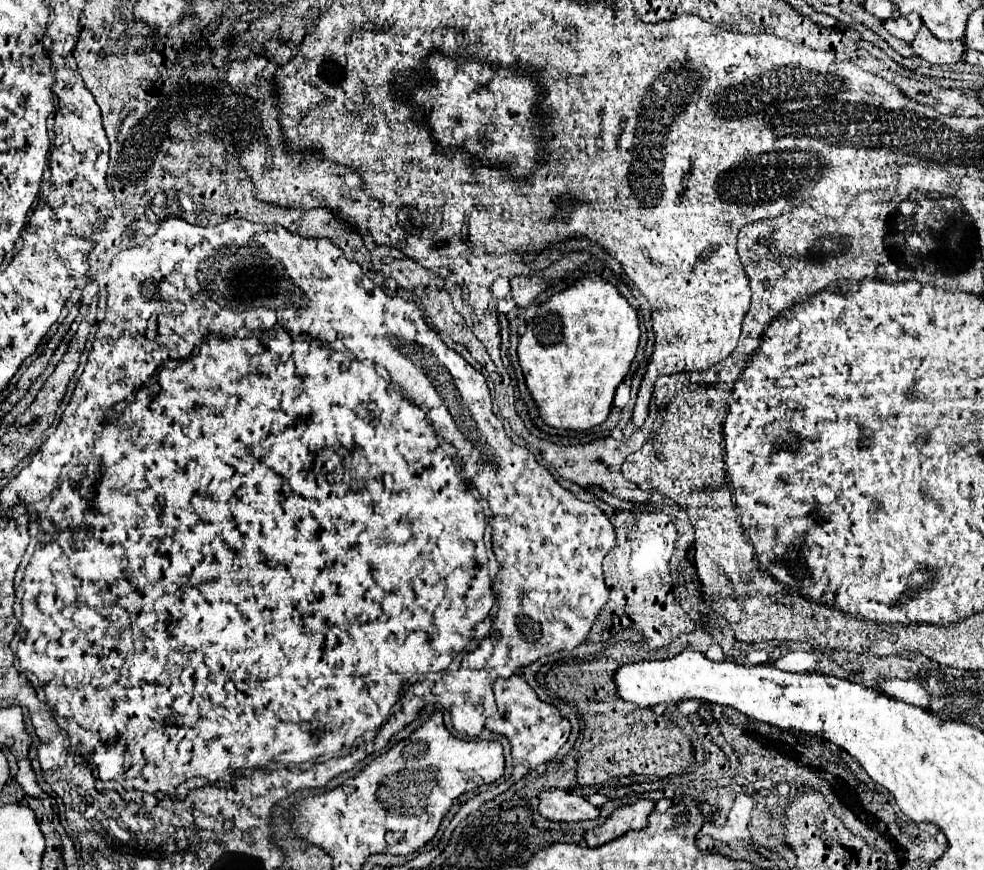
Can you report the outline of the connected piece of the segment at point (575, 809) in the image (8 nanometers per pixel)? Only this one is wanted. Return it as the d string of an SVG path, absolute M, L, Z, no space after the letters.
M541 791L539 793L539 813L549 821L565 821L579 823L589 821L599 815L599 807L593 807L583 797L573 795L569 791Z

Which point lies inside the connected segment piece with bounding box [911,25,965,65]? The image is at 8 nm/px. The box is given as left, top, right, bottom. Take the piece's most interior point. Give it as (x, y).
(937, 52)

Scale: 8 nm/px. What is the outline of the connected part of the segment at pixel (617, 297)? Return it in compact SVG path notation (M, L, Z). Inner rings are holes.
M597 273L579 277L571 287L555 293L551 299L539 305L537 315L527 323L523 337L519 339L519 365L523 369L531 397L543 421L557 429L591 429L603 423L613 405L613 395L619 383L625 379L631 361L635 359L639 345L639 315L631 303L619 293L619 289Z

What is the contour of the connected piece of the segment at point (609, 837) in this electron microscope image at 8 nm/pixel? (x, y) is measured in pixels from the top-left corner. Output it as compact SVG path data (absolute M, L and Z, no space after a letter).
M639 799L635 803L627 803L623 807L617 807L603 825L589 829L585 833L587 847L601 847L609 841L615 841L617 837L625 835L631 829L641 829L647 825L649 813L655 809L655 803L651 799Z

